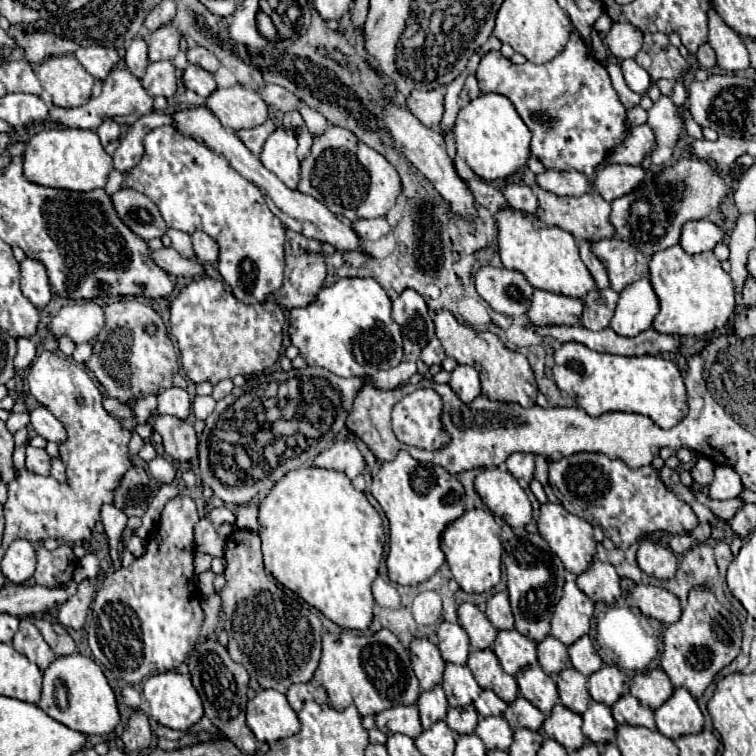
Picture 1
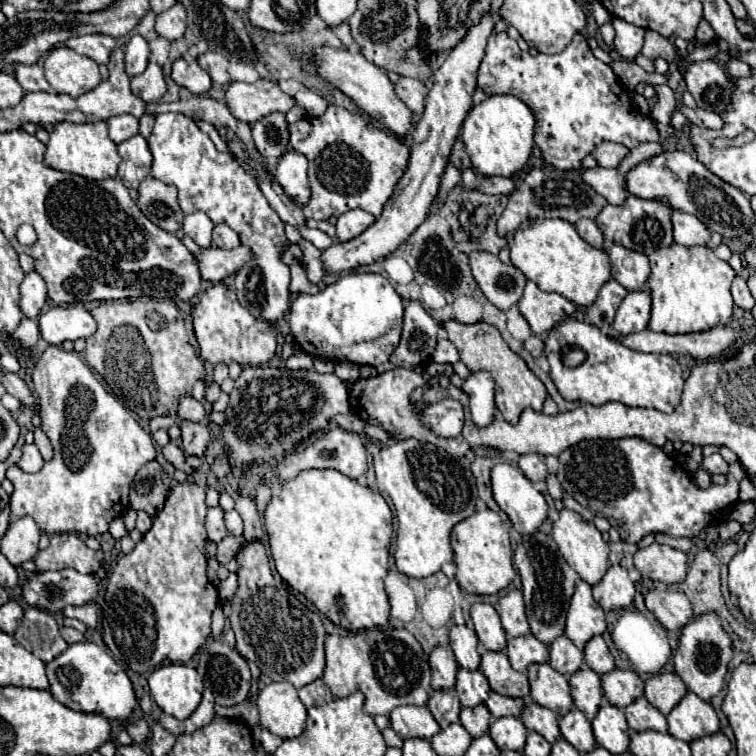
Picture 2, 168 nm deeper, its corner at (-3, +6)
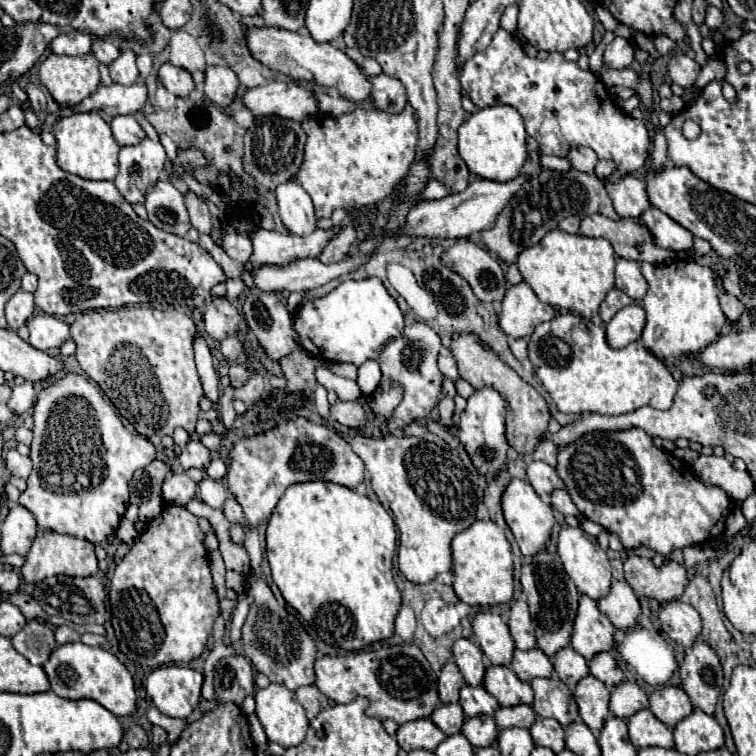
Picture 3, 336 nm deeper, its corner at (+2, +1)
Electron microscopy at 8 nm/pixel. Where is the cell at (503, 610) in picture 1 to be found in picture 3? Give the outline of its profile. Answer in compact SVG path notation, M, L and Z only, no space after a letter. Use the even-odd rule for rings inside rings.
M518 599L518 601L514 601L510 605L508 629L510 629L510 635L514 639L516 649L532 649L532 647L536 647L534 629L532 629L528 605L526 605L524 599Z

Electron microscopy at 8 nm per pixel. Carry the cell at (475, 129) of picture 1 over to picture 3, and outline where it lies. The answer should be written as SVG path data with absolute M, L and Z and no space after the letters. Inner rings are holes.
M510 105L484 107L472 113L458 129L458 151L468 169L490 181L510 181L526 161L526 131L520 113Z

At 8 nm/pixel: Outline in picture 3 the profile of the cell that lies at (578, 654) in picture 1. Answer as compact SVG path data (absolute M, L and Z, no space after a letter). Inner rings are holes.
M598 653L594 655L590 661L588 661L588 667L590 667L590 673L600 679L604 685L612 687L612 685L618 685L624 677L622 669L616 665L614 657L610 653Z

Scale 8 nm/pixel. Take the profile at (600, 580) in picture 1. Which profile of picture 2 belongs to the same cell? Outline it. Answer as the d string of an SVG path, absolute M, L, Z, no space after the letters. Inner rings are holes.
M611 566L605 578L593 586L593 598L603 610L629 608L635 598L635 584L629 580L629 574L623 566Z

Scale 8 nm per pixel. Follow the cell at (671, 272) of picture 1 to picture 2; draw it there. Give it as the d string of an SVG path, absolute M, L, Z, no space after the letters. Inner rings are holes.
M669 246L649 254L651 260L651 276L647 280L653 308L649 330L665 332L665 334L689 334L689 332L705 332L713 326L727 324L731 320L733 298L731 298L731 282L735 278L735 270L719 260L709 246Z

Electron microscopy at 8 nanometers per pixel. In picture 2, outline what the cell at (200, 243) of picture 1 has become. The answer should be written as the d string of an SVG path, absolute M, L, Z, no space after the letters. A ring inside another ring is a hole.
M217 224L213 230L213 246L229 250L229 248L241 246L241 240L239 240L237 232L233 232L227 224Z

